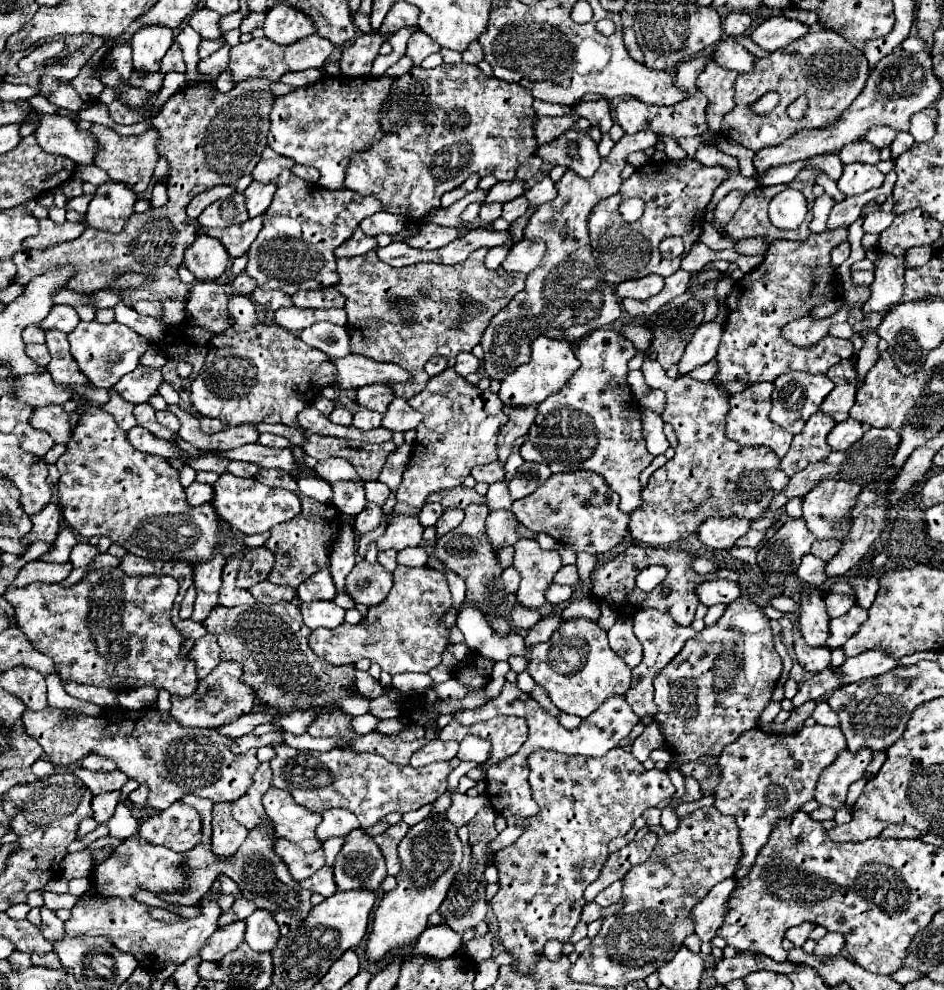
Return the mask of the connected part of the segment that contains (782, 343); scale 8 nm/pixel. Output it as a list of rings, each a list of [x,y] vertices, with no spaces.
[[[847,229],[833,233],[809,235],[805,241],[777,239],[769,245],[767,255],[759,267],[745,273],[725,299],[727,321],[723,327],[721,345],[717,351],[719,371],[715,379],[719,383],[745,381],[761,383],[775,381],[783,373],[827,373],[835,363],[855,355],[853,343],[827,335],[819,345],[811,349],[799,349],[781,337],[781,327],[793,319],[801,319],[811,313],[813,307],[825,305],[837,297],[835,271],[829,265],[831,249],[847,241]]]

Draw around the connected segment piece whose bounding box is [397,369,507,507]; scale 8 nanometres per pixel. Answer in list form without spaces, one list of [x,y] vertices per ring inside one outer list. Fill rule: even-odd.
[[[447,369],[447,371],[439,373],[437,377],[431,377],[429,383],[425,385],[425,389],[421,393],[417,393],[415,397],[411,397],[407,403],[415,411],[421,411],[425,417],[417,427],[417,439],[413,443],[411,459],[403,473],[403,481],[397,489],[399,503],[423,507],[427,503],[425,497],[429,493],[435,493],[441,489],[453,489],[465,481],[465,477],[471,473],[473,467],[487,465],[487,463],[493,463],[499,459],[497,457],[497,435],[507,421],[507,415],[503,413],[503,401],[499,399],[499,395],[491,393],[489,389],[481,391],[479,387],[469,385],[465,379],[461,379],[461,375],[455,373],[455,369]]]

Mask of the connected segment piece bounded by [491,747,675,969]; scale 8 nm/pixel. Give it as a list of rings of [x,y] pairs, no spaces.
[[[615,747],[601,757],[567,756],[553,751],[535,751],[529,759],[529,783],[533,799],[539,805],[539,815],[529,817],[521,837],[493,855],[499,869],[499,891],[491,899],[491,907],[499,921],[499,939],[505,951],[517,959],[517,969],[533,969],[533,961],[541,957],[543,945],[549,939],[567,943],[585,907],[583,891],[593,883],[609,857],[609,841],[623,837],[633,827],[633,821],[645,809],[655,807],[659,801],[671,797],[675,787],[667,771],[647,771],[629,751]]]

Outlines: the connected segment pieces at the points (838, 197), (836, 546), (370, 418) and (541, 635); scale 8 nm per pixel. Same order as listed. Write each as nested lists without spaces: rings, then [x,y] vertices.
[[[825,173],[821,175],[821,177],[817,177],[817,183],[825,189],[825,193],[835,201],[835,203],[839,203],[839,201],[843,201],[845,199],[845,195],[837,189],[837,185],[835,185],[835,181],[831,181]]]
[[[815,541],[813,543],[813,555],[817,555],[821,561],[829,563],[841,549],[839,541]]]
[[[361,409],[361,411],[355,411],[353,415],[353,425],[361,431],[369,431],[369,429],[375,429],[381,425],[381,413],[377,411],[369,411],[369,409]]]
[[[545,615],[539,619],[537,625],[533,625],[533,629],[529,629],[529,633],[525,635],[525,645],[533,647],[537,643],[545,643],[549,641],[549,637],[553,635],[553,629],[557,629],[557,625],[561,623],[559,615]]]

